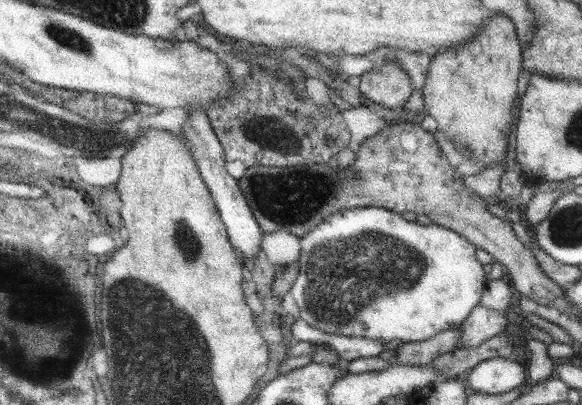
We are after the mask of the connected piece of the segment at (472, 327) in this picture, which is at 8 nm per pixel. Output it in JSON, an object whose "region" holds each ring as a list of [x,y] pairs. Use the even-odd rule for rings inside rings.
{"region":[[[478,304],[461,322],[458,347],[477,347],[491,337],[499,335],[505,327],[510,327],[508,323],[503,311],[499,313]]]}

